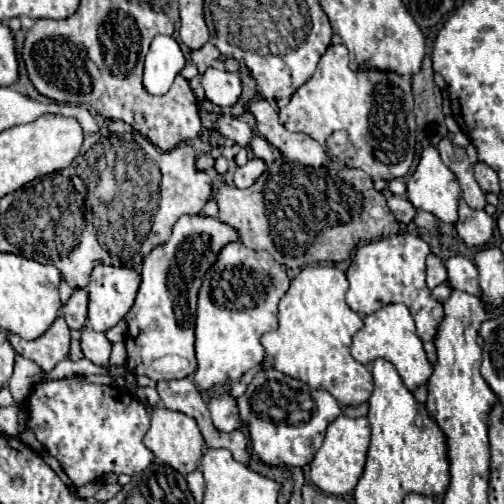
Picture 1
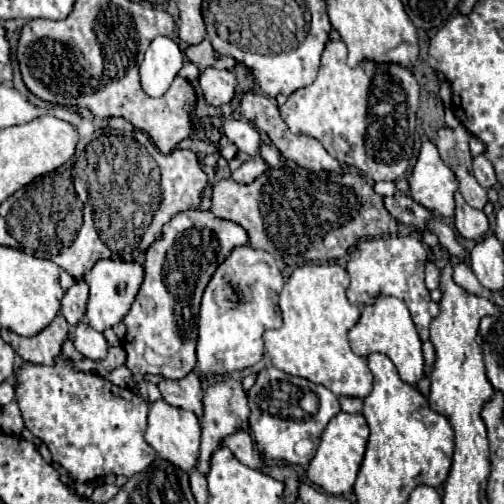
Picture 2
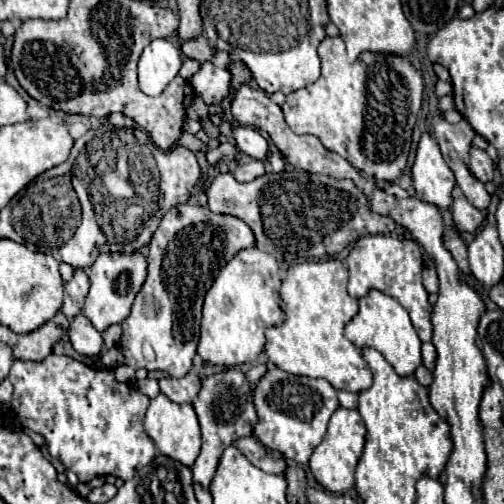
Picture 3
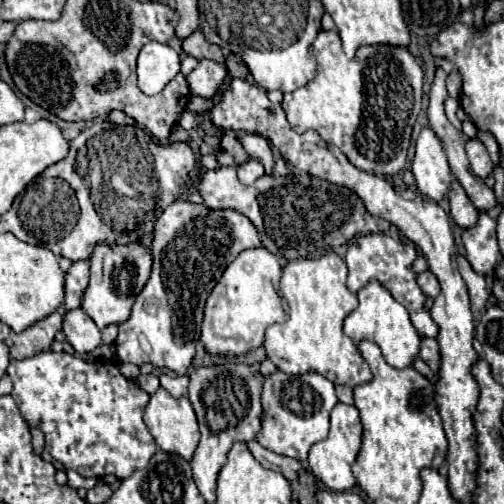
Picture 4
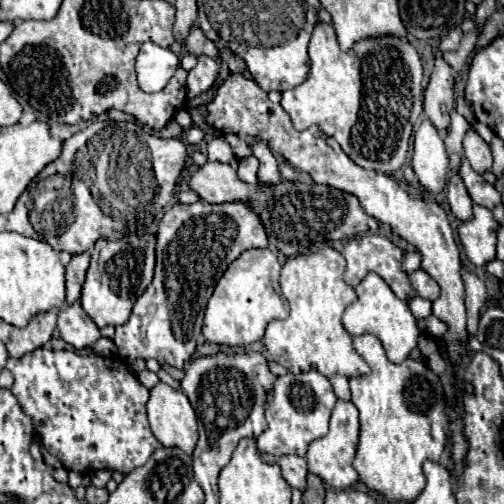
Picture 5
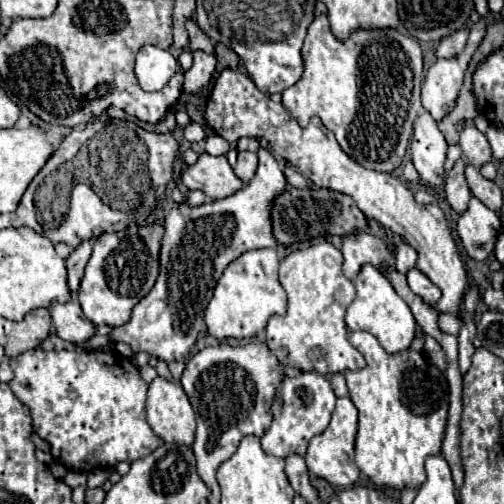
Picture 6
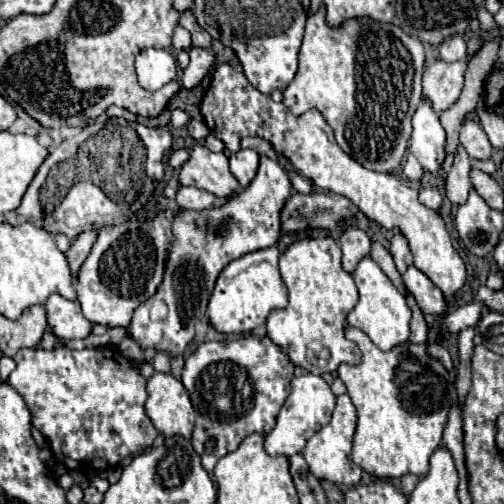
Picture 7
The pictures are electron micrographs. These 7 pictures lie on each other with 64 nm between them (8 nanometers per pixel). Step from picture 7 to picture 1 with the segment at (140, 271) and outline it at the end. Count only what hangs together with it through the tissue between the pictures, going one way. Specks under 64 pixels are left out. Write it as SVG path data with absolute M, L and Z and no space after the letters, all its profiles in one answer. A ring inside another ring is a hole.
M98 264L92 270L92 280L88 284L90 302L88 302L88 320L86 326L96 332L106 332L108 328L116 326L132 308L136 292L140 286L140 274L134 268L120 268L120 266L108 266Z

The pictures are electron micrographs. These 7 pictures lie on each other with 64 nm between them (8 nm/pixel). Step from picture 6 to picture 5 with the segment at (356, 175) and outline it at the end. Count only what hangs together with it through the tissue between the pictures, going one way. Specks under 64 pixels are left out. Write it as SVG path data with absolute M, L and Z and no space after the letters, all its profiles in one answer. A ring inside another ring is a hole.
M230 74L216 90L214 100L208 104L208 116L206 122L214 126L216 130L224 134L236 134L236 136L252 136L262 142L266 142L274 152L282 154L288 164L292 164L296 170L302 170L312 176L316 184L324 184L336 190L352 192L358 200L364 212L374 216L378 222L392 226L392 230L416 246L416 250L422 254L420 268L430 274L438 286L440 286L440 298L432 304L434 316L444 320L448 324L448 332L442 338L448 350L448 356L460 362L460 356L464 352L462 340L466 338L466 308L464 308L464 282L462 282L462 262L460 262L460 250L456 246L450 222L446 212L434 202L434 200L414 200L406 190L400 188L400 184L382 172L372 172L356 166L340 148L334 139L327 138L320 132L320 128L310 126L302 132L298 132L290 120L290 116L284 112L280 104L270 102L268 94L250 78L244 78L242 74Z

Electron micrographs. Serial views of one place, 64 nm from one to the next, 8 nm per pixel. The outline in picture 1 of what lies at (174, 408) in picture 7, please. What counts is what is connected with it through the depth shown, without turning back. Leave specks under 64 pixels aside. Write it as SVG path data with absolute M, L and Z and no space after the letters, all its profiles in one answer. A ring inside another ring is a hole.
M156 406L152 410L152 418L150 418L150 430L144 436L144 444L154 452L154 456L172 466L174 470L178 470L180 474L190 474L196 470L202 452L204 452L204 438L198 430L196 420L192 420L190 416L176 412L176 410L168 410L164 406Z

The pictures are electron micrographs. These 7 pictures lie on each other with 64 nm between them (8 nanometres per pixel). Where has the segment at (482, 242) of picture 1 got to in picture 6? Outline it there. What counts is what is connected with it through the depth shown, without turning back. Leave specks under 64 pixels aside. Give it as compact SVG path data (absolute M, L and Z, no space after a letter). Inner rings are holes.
M460 158L454 168L446 174L444 180L444 190L446 190L446 200L450 202L450 206L460 214L468 208L468 200L470 200L470 188L466 184L464 178L464 168L466 168L466 160Z

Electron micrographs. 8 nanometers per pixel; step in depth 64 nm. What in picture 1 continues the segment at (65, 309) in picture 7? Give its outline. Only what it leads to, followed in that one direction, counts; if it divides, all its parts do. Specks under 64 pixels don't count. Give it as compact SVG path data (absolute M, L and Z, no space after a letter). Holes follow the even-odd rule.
M90 328L80 330L80 348L88 360L92 360L96 366L106 366L110 360L110 348L112 344L108 338L100 332L94 332Z

